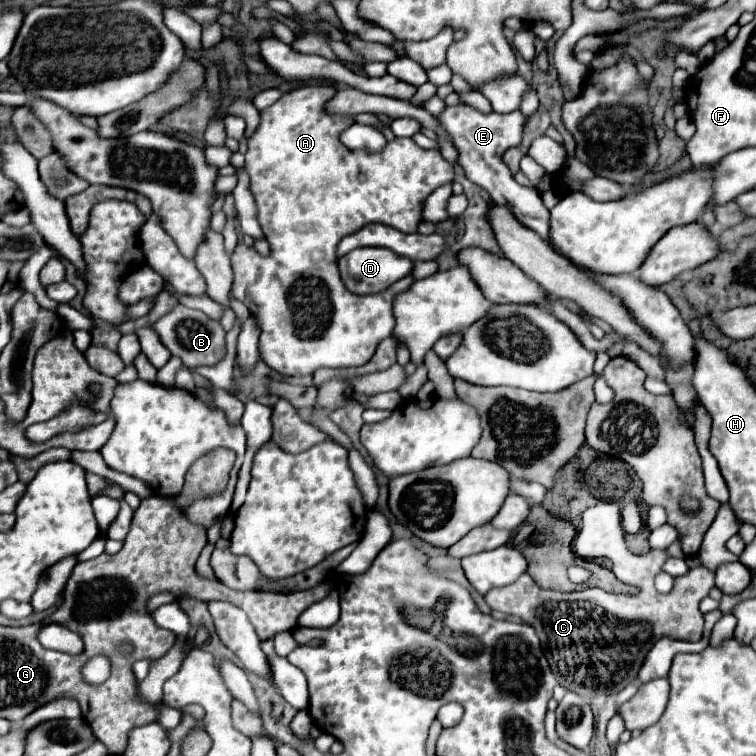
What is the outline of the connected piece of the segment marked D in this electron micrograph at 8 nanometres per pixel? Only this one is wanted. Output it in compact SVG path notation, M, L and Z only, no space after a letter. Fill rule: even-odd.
M357 247L339 259L345 287L357 295L379 293L411 273L413 261L385 247Z

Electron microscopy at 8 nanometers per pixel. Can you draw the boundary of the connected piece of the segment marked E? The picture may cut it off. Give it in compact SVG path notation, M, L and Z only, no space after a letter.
M457 105L457 107L445 107L445 111L439 115L439 121L445 125L449 135L453 137L453 145L459 151L459 161L457 163L463 167L467 179L481 185L491 195L491 199L499 207L509 209L513 213L513 217L523 227L535 231L541 239L551 243L551 237L549 237L549 229L551 229L549 211L541 203L541 195L531 187L519 185L513 179L513 173L509 171L509 167L501 159L505 149L521 143L523 123L525 123L523 113L513 111L513 113L507 113L507 115L499 115L499 113L483 115L477 109L473 109L471 105Z

